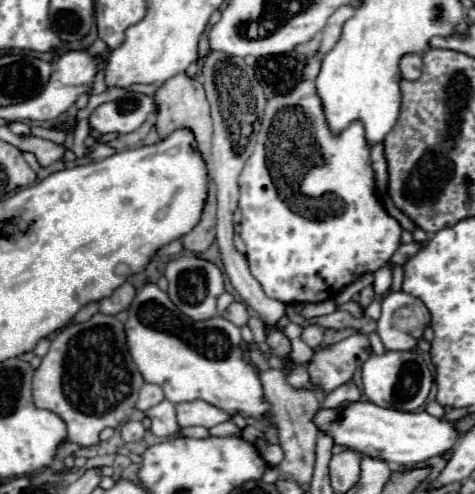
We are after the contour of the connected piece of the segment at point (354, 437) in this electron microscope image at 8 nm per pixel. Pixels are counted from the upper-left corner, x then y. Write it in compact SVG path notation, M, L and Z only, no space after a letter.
M369 401L343 403L337 409L321 407L315 413L313 423L321 433L329 435L335 445L345 445L361 455L405 467L423 463L435 455L443 455L445 451L453 449L457 443L457 431L453 431L453 425L447 421L431 417L425 411L419 413L389 411Z

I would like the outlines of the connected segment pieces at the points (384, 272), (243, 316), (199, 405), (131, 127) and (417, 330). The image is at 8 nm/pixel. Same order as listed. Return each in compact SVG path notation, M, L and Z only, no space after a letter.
M385 263L381 269L377 269L373 273L373 291L375 291L375 297L381 297L383 293L389 291L391 287L391 279L393 279L393 263Z
M231 303L231 305L227 307L227 311L223 313L223 317L225 317L227 321L235 323L237 327L241 327L241 325L247 323L247 319L249 319L249 311L247 311L245 303Z
M189 401L189 403L179 403L177 407L177 423L181 427L189 425L201 425L205 429L211 429L219 423L231 421L231 415L225 413L223 409L209 405L205 401Z
M143 93L135 95L127 95L119 101L103 103L97 109L93 109L93 113L89 115L89 127L99 131L101 135L135 131L151 113L157 111L153 97Z
M393 291L383 299L381 317L377 319L377 333L385 349L411 351L423 329L429 325L431 315L427 307L403 291Z

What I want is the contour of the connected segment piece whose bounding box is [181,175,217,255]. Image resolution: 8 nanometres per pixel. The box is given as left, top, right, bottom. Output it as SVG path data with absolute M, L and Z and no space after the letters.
M209 175L209 193L207 193L207 201L203 207L203 215L201 221L193 227L193 231L189 231L181 241L183 241L183 249L199 255L201 251L207 251L209 245L215 241L215 185L211 181Z

